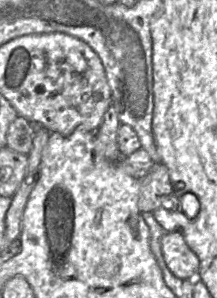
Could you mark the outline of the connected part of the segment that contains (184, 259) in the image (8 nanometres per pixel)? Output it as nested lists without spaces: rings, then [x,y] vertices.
[[[167,232],[161,238],[164,261],[179,279],[198,279],[199,259],[179,232]]]

